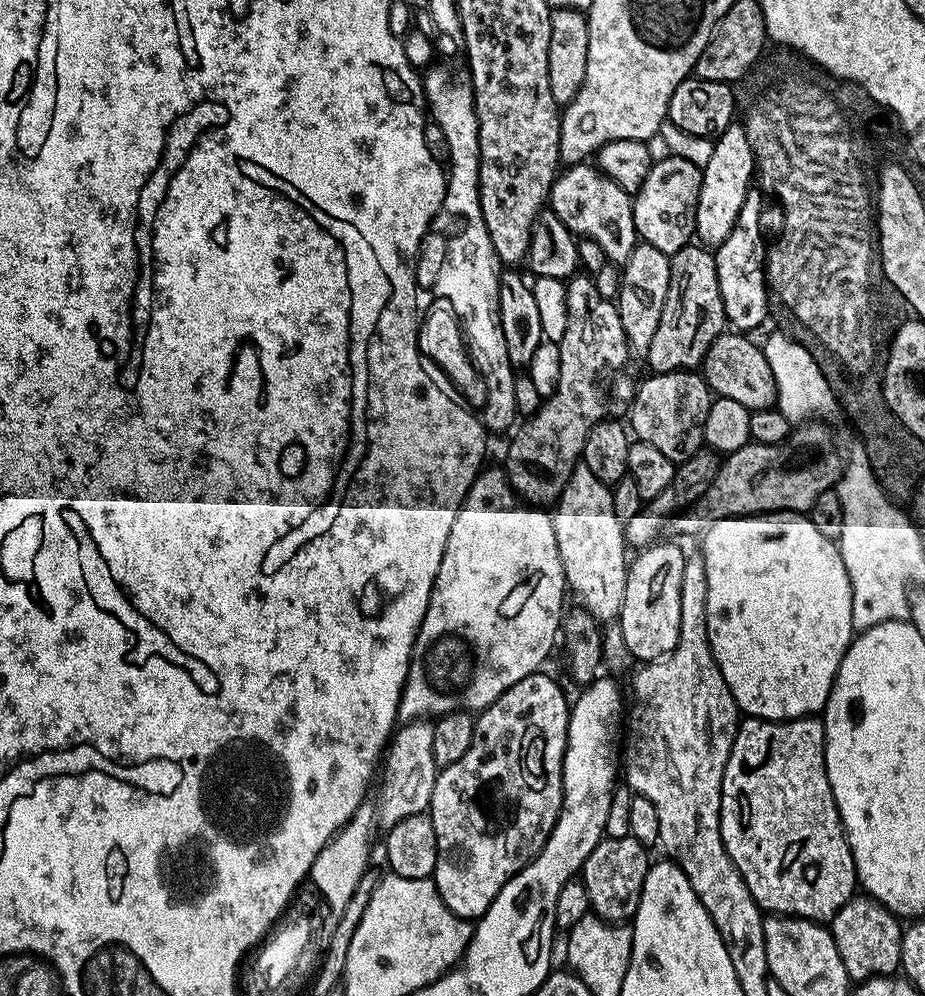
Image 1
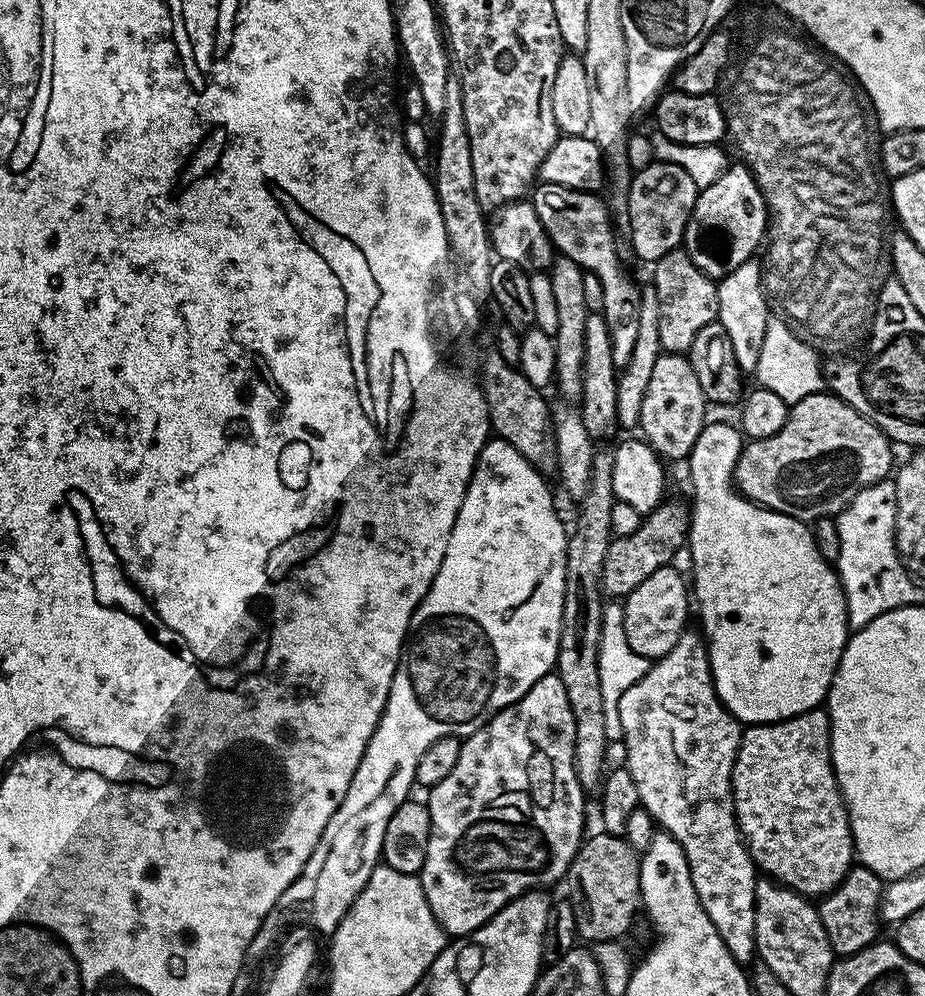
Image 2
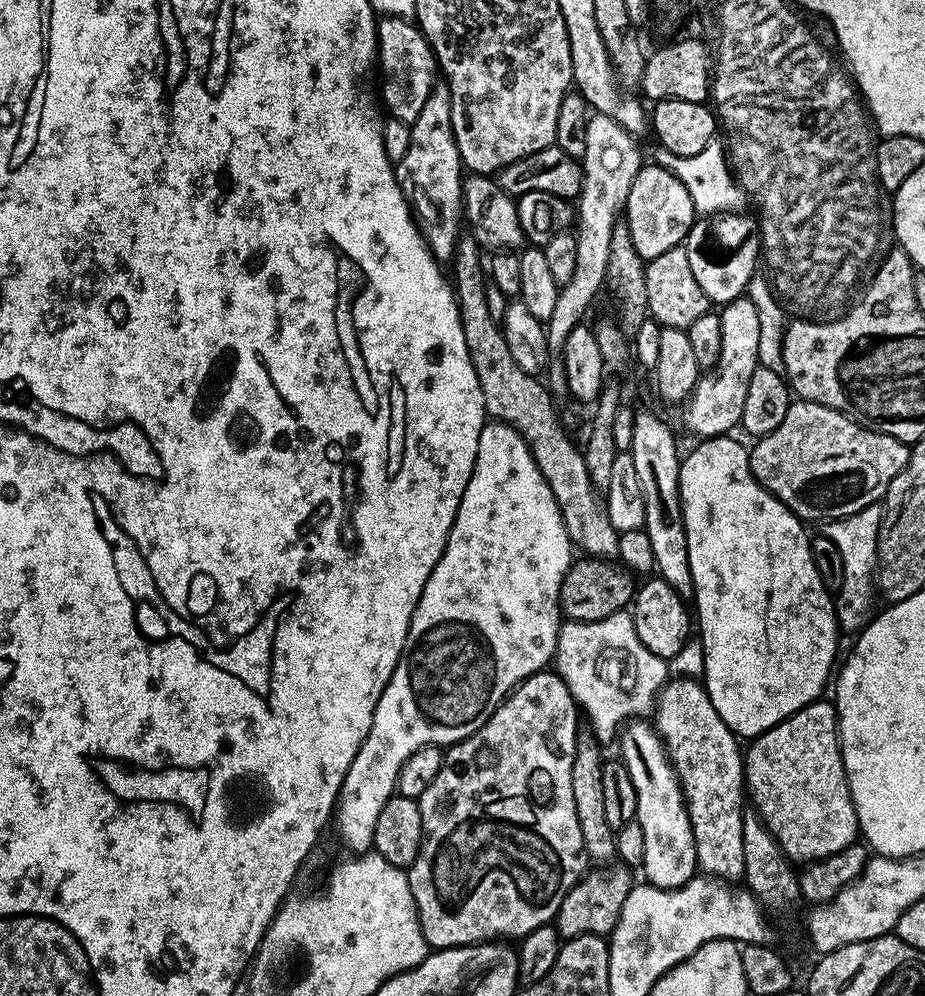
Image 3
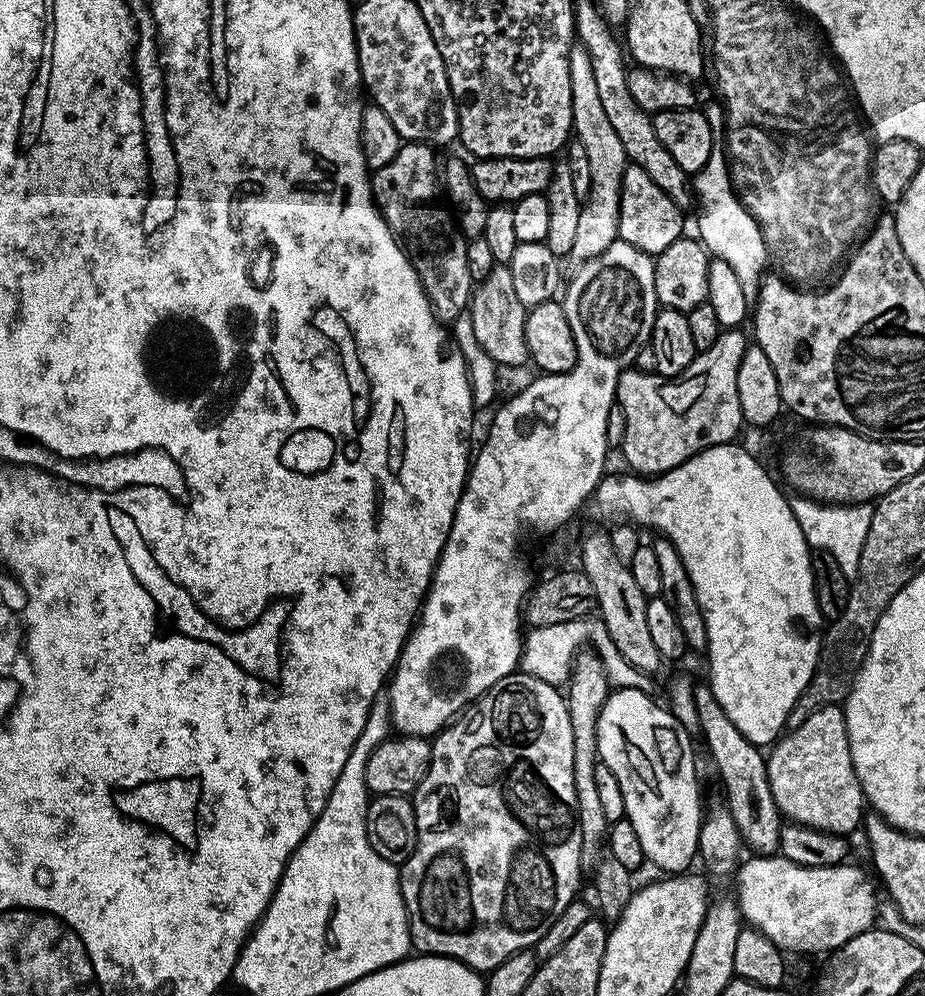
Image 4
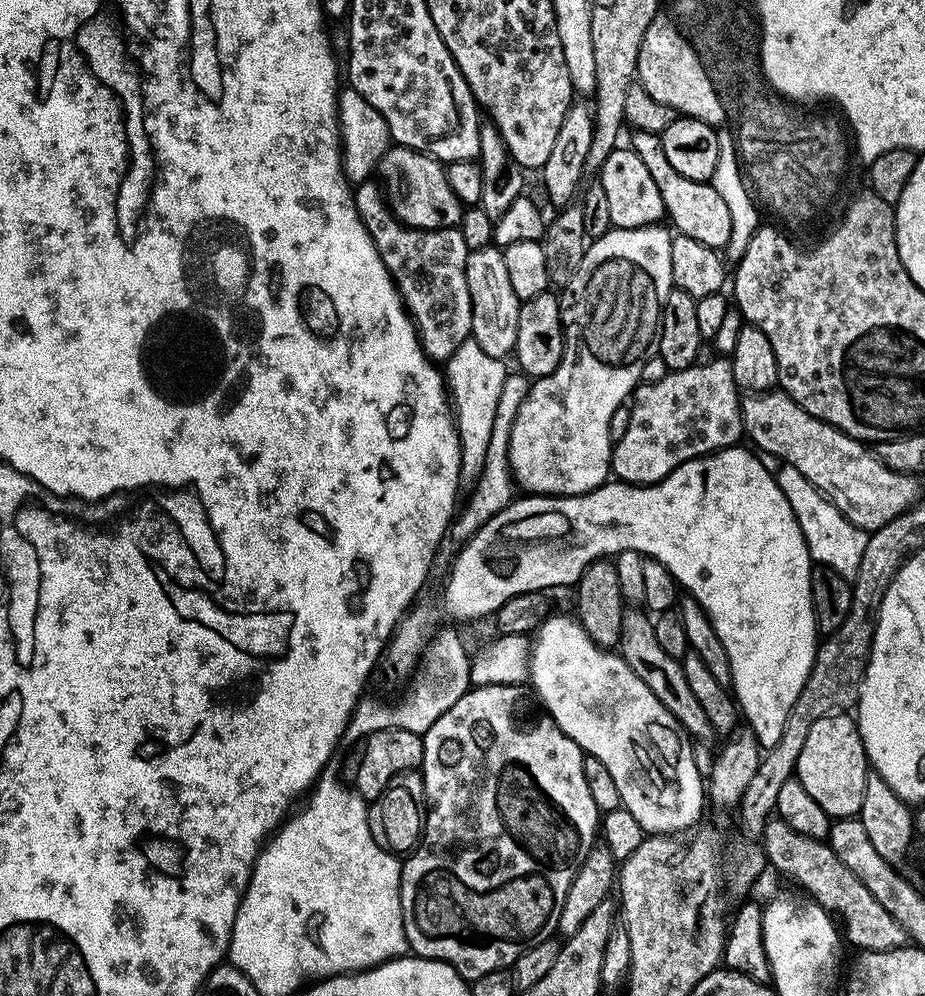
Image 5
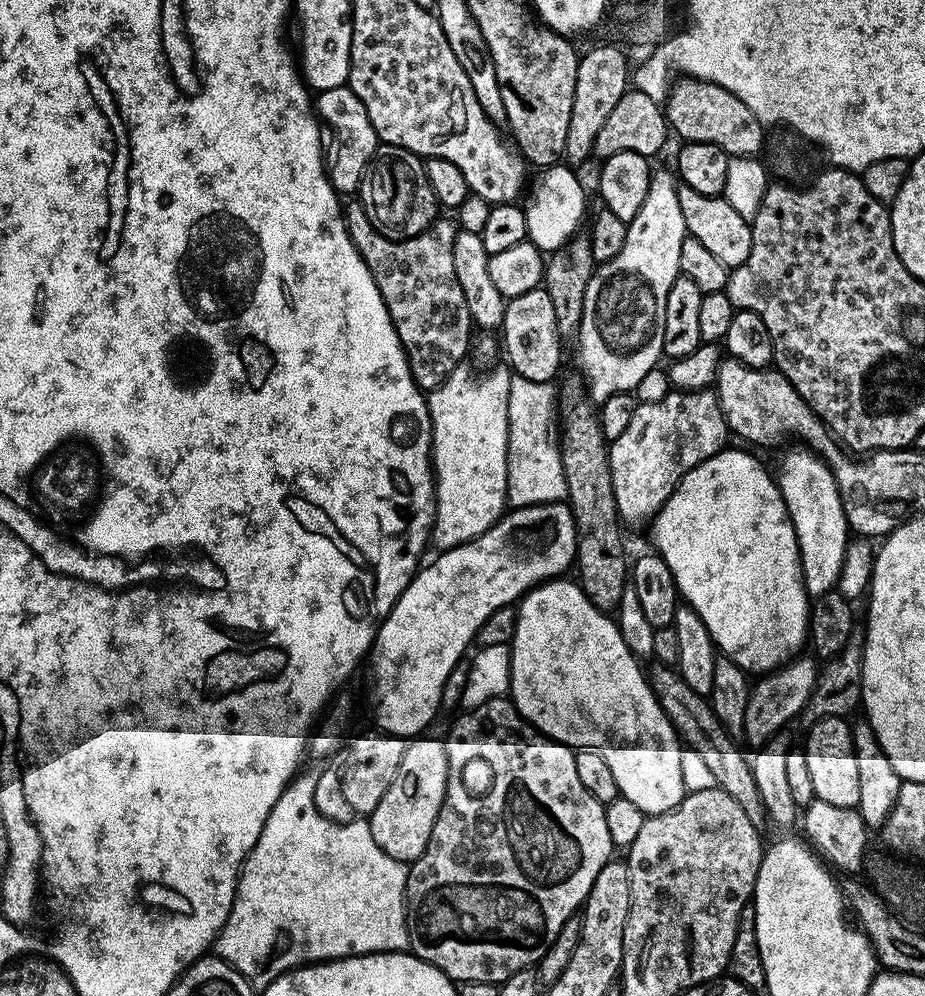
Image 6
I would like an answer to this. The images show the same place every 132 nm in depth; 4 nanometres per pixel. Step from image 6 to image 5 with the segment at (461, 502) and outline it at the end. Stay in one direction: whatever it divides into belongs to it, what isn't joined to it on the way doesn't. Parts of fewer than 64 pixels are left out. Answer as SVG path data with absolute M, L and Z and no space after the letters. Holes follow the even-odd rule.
M469 338L454 350L446 362L446 391L456 422L456 433L460 439L460 478L464 482L475 482L486 462L487 447L493 431L494 414L501 397L502 384L510 373L504 360L494 358Z

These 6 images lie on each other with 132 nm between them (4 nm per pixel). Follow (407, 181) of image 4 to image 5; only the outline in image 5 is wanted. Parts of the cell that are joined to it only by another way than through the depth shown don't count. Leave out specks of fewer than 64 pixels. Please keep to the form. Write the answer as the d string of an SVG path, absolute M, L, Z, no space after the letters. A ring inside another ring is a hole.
M375 179L355 185L356 209L386 270L396 283L405 309L416 326L424 353L433 362L447 362L472 335L472 303L466 282L469 250L459 227L422 230L407 228L392 215L381 185Z

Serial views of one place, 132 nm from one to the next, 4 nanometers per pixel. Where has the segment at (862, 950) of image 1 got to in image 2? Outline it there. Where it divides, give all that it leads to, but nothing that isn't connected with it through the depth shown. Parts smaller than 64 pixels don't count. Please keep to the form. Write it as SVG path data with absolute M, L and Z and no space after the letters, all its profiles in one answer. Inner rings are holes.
M853 866L842 878L835 892L829 892L819 901L822 926L830 942L833 953L843 958L852 956L858 950L877 943L882 927L880 918L880 895L884 892L885 881L874 870L863 866Z

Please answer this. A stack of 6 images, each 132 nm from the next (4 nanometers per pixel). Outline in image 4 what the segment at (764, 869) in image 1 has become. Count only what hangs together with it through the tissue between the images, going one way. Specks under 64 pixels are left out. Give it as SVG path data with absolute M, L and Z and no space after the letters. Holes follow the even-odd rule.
M831 704L810 714L802 726L785 731L771 745L766 759L770 790L785 821L841 834L861 827L866 801L850 758L843 707Z

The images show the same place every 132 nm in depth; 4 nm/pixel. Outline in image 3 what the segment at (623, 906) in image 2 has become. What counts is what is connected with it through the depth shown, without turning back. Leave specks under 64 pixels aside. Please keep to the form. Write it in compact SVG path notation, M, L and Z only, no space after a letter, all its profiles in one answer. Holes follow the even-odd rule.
M613 862L607 866L596 866L585 871L580 881L562 898L562 906L555 918L555 926L564 940L573 940L576 936L594 934L611 937L614 926L618 926L618 914L622 914L622 905L626 903L626 894L634 887L633 869Z

